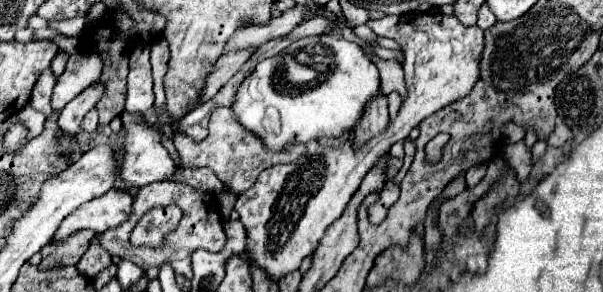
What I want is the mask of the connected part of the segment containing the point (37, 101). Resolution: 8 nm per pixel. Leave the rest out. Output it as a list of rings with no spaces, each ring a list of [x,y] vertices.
[[[44,70],[44,74],[40,76],[40,80],[36,82],[34,90],[32,90],[32,98],[30,98],[30,104],[34,110],[42,112],[46,118],[54,114],[52,106],[50,106],[50,98],[52,98],[52,88],[56,84],[56,78],[52,74],[52,70]]]

